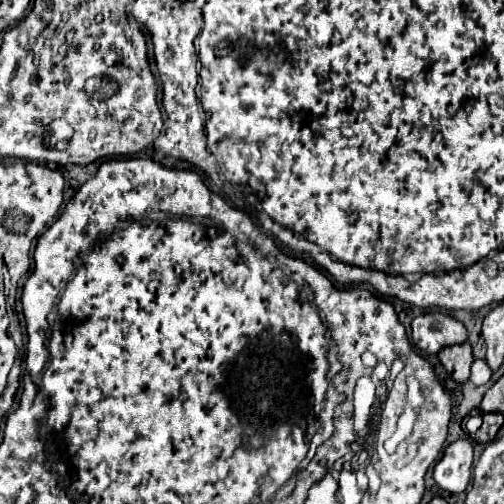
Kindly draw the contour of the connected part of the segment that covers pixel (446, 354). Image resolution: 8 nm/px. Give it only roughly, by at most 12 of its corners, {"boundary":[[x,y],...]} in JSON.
{"boundary":[[470,343],[446,347],[440,363],[456,383],[466,383],[472,365]]}

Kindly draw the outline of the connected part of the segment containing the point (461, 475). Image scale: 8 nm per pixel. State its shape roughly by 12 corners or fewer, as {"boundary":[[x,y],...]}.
{"boundary":[[472,441],[444,449],[434,481],[462,493],[470,481]]}

